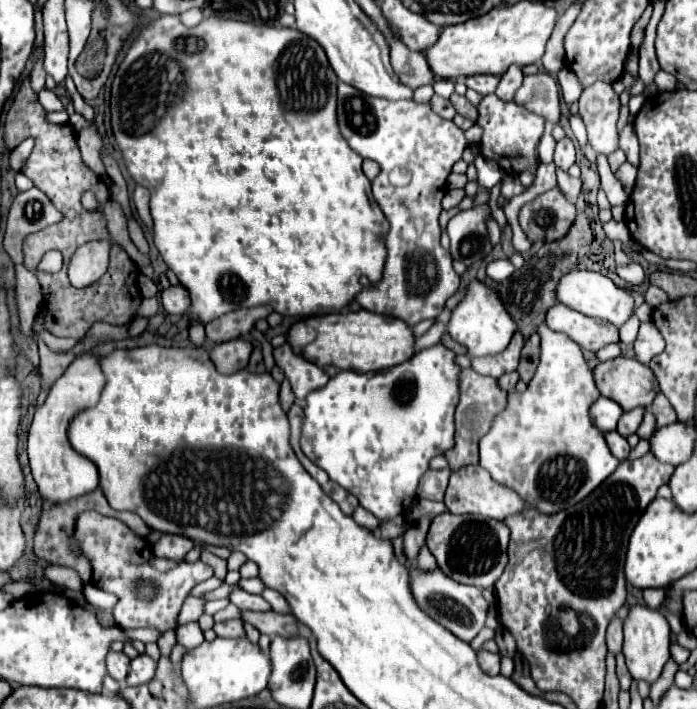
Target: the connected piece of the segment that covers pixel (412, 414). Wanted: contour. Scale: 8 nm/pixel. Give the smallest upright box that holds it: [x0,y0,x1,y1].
[301,342,459,522]

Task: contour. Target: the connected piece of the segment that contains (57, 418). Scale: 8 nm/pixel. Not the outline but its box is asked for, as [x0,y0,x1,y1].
[27,356,105,504]

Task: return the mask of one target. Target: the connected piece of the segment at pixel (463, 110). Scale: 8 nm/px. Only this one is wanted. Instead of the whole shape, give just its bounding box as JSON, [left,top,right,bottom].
[451,94,477,120]

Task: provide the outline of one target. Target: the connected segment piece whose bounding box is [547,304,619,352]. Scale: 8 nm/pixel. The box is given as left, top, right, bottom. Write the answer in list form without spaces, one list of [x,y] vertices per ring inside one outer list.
[[[555,304],[555,308],[547,312],[547,326],[555,332],[567,334],[573,342],[589,352],[597,352],[607,344],[619,342],[619,330],[613,324],[583,316],[565,304]]]

